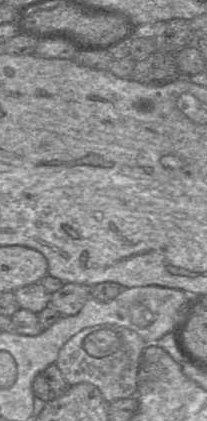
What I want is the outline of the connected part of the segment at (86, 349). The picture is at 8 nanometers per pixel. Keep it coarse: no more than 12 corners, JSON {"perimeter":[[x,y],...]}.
{"perimeter":[[112,324],[85,328],[55,365],[111,403],[136,394],[147,342]]}

